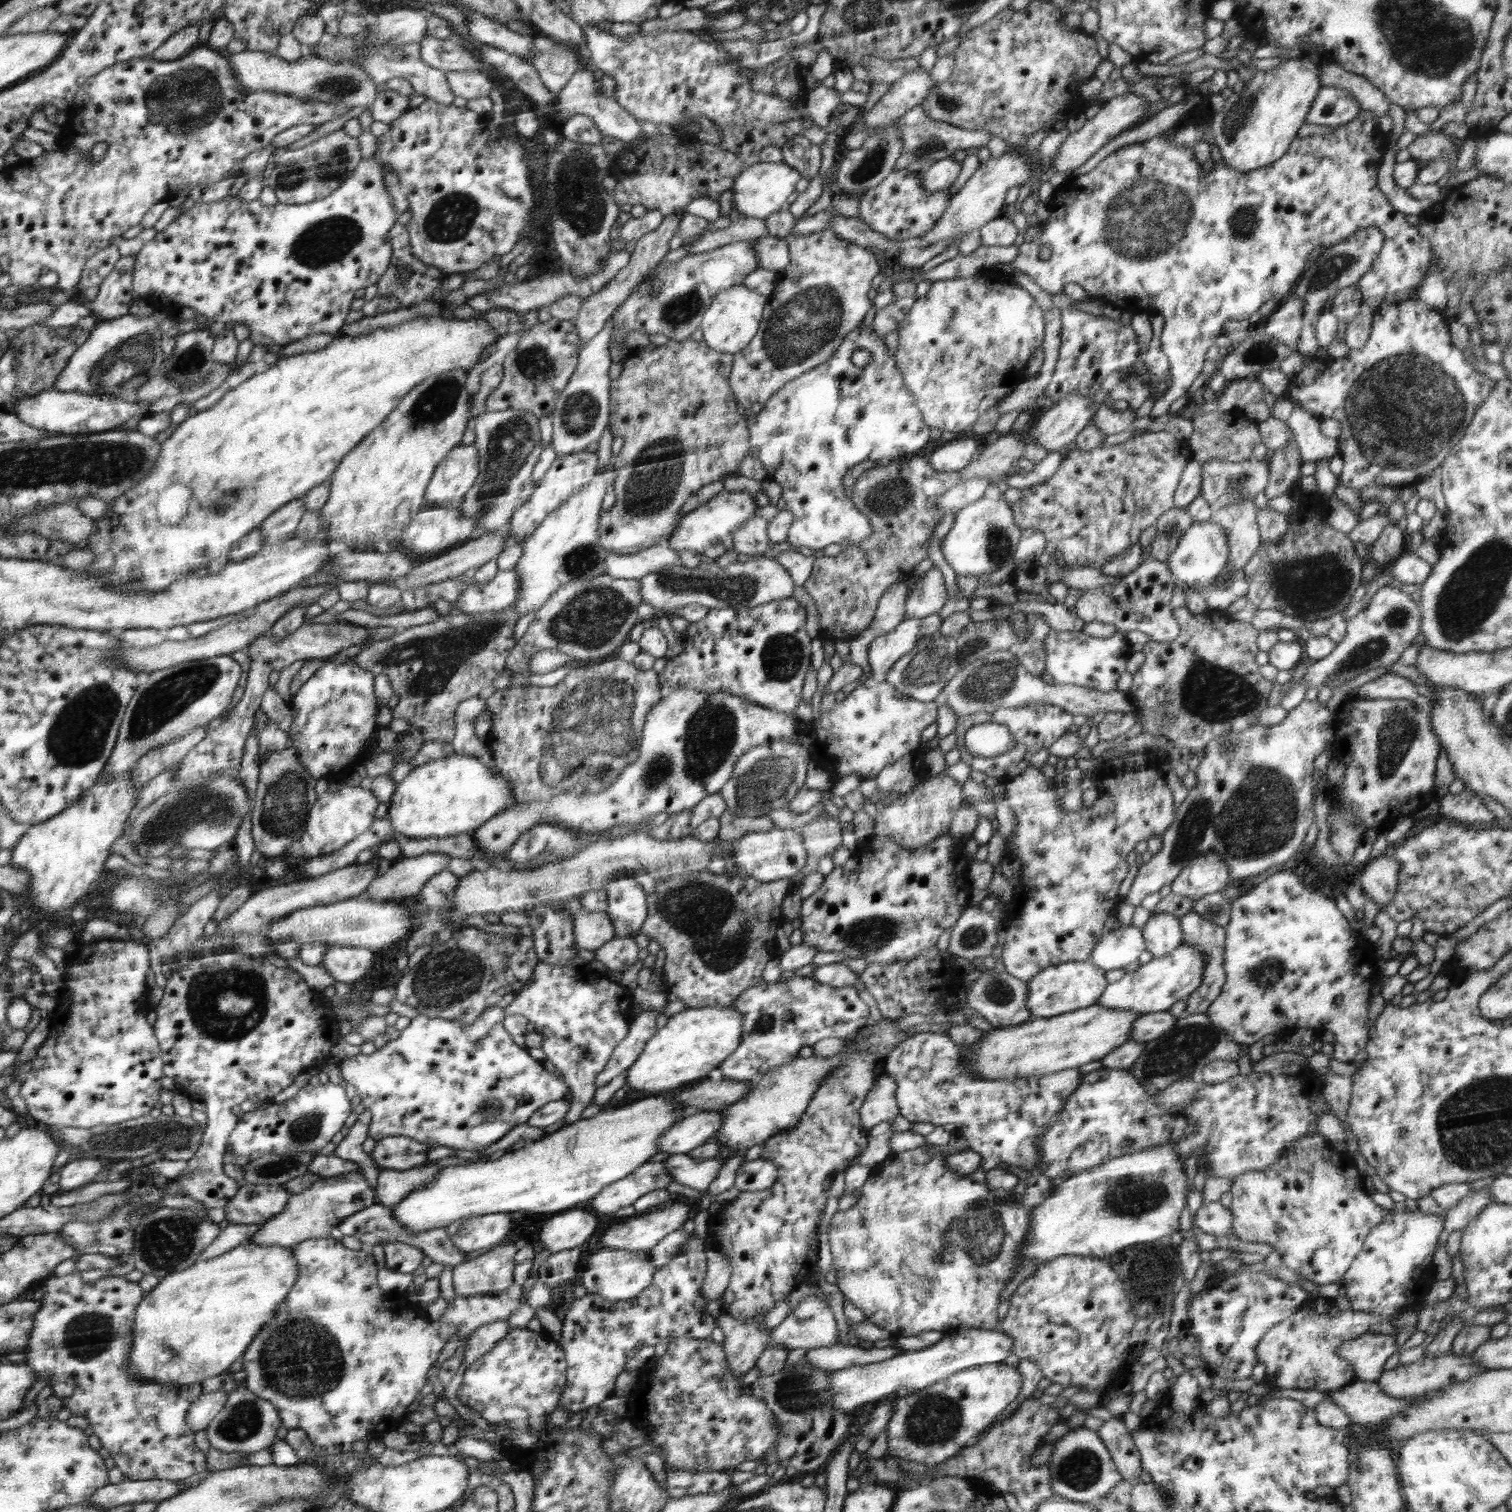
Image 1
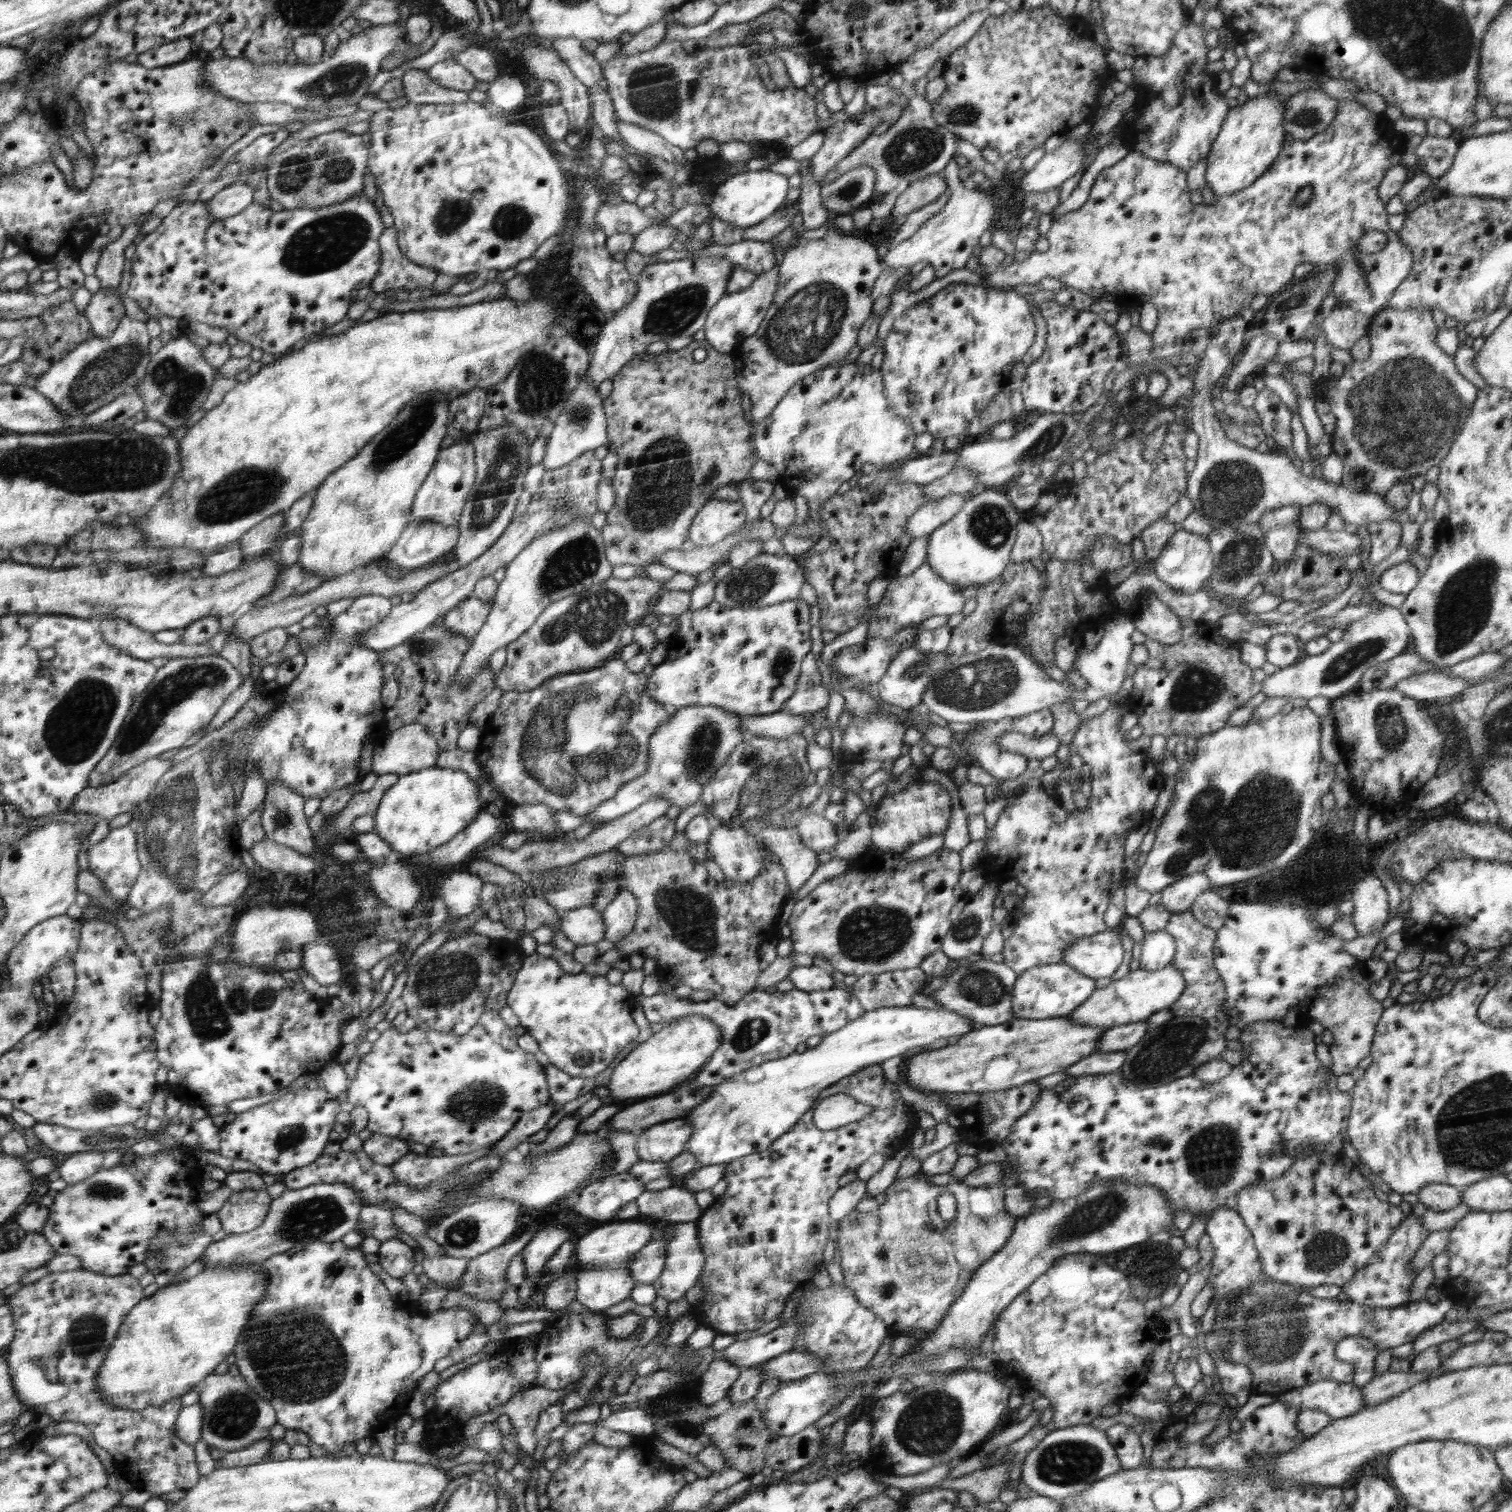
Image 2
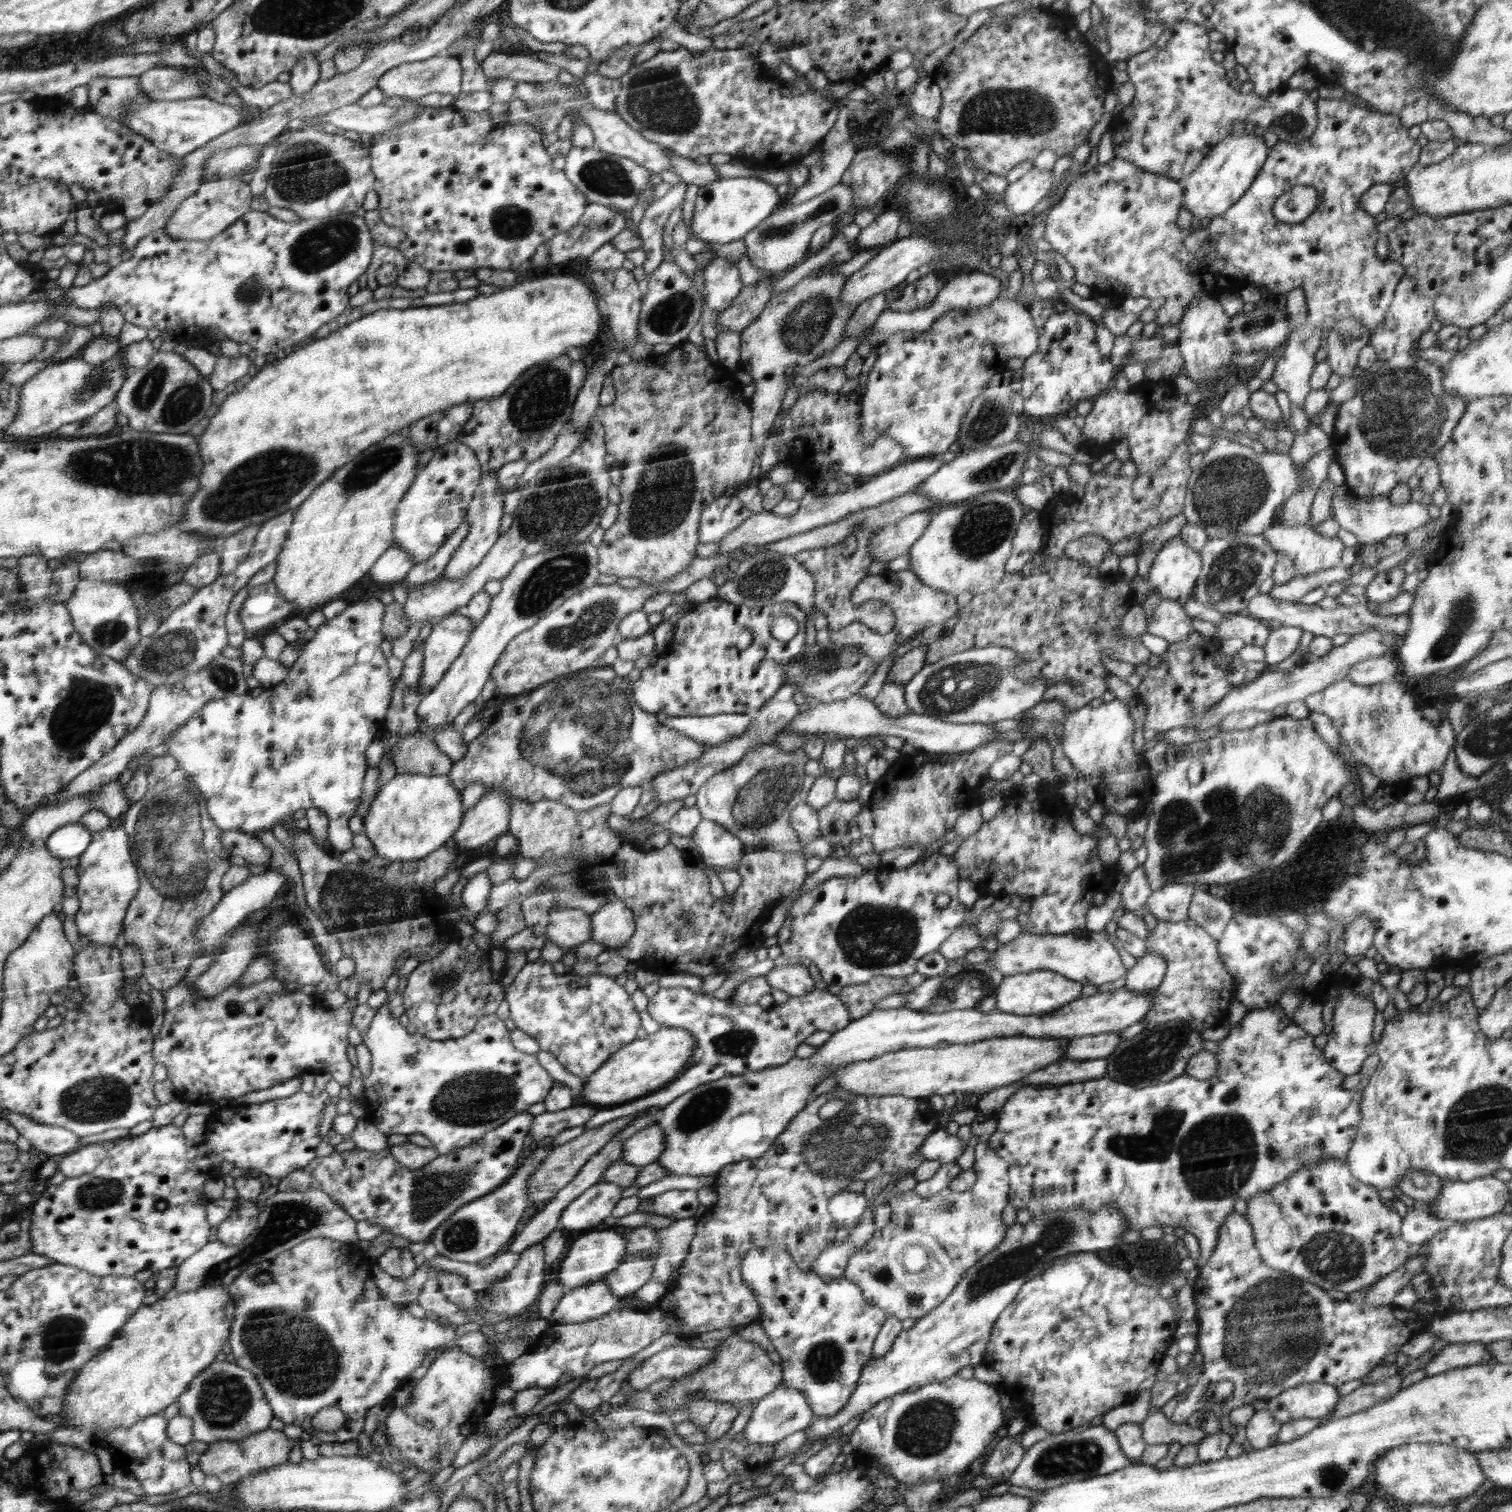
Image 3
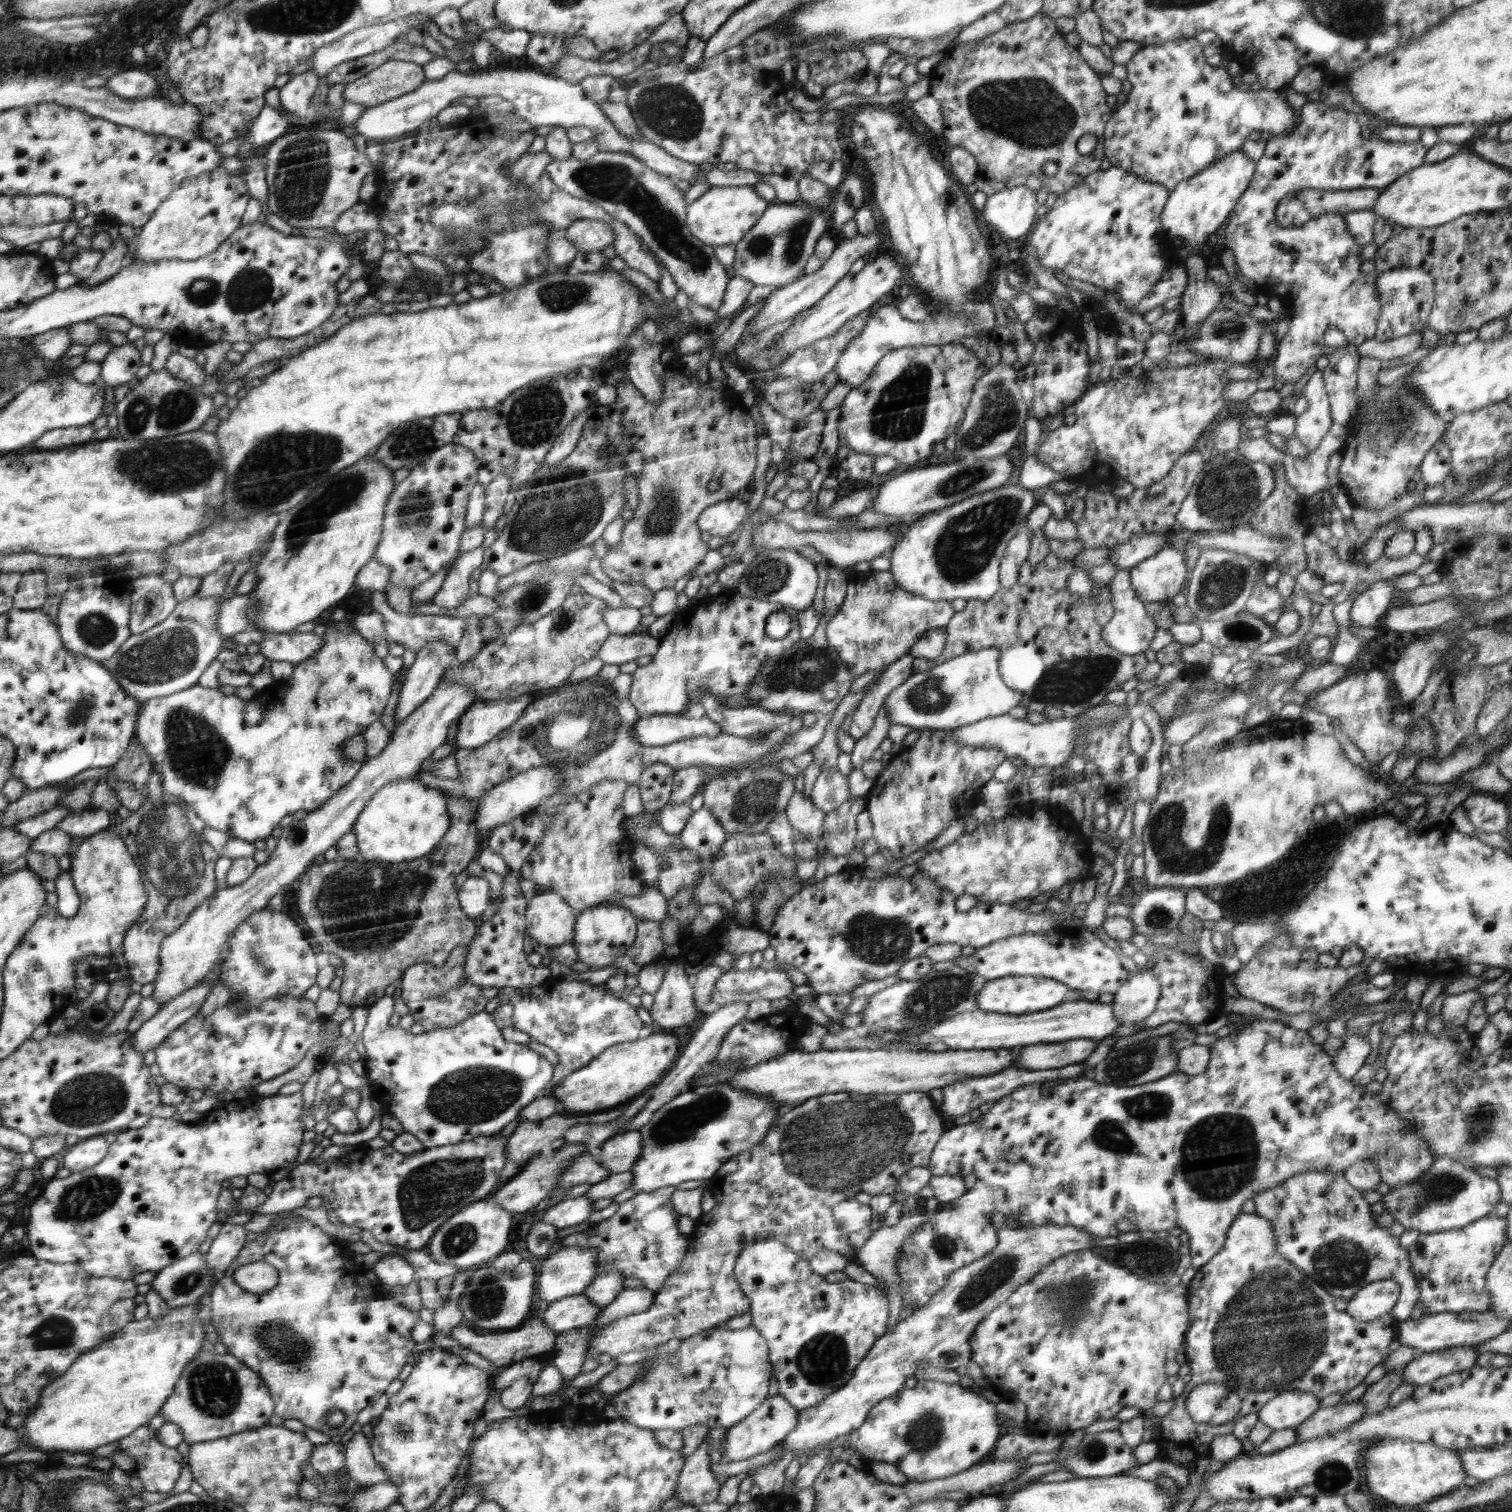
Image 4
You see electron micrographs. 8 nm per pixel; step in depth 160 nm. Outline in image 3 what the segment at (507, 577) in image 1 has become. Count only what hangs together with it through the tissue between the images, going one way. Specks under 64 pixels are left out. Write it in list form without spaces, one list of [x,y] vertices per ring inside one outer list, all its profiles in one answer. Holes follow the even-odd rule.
[[[462,611],[461,615],[447,615],[432,627],[424,644],[424,674],[421,688],[430,693],[449,670],[469,642],[474,630],[473,621]]]

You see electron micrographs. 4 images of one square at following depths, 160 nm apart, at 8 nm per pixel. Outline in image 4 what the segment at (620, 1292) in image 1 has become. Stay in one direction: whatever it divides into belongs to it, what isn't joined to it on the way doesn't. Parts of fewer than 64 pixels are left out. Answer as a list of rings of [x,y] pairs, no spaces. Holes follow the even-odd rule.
[[[580,1292],[551,1302],[541,1319],[558,1335],[592,1323],[602,1311],[604,1308],[599,1308]]]

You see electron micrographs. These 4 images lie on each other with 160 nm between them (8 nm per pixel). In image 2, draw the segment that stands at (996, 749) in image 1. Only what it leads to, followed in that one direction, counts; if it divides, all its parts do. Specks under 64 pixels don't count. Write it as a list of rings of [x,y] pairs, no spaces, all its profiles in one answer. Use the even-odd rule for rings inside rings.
[[[1005,732],[997,740],[998,750],[1012,752],[1028,759],[1042,760],[1047,756],[1053,756],[1061,744],[1051,732],[1034,738],[1020,732]]]

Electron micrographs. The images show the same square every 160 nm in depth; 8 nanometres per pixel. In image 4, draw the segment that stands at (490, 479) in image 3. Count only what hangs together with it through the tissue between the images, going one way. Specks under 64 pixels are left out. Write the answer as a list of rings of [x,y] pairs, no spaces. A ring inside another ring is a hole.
[[[480,546],[469,552],[464,552],[454,563],[443,581],[440,590],[434,595],[431,602],[438,608],[458,608],[467,600],[468,580],[474,578],[478,567],[484,562],[485,548]]]

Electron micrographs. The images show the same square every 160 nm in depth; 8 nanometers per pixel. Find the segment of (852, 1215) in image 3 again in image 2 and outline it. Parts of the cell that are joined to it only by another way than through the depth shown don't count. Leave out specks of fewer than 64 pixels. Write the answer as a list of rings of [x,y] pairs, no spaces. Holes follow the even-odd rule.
[[[856,1178],[845,1186],[840,1187],[830,1199],[829,1217],[832,1221],[840,1222],[850,1211],[856,1210],[858,1202],[866,1197],[866,1180]]]

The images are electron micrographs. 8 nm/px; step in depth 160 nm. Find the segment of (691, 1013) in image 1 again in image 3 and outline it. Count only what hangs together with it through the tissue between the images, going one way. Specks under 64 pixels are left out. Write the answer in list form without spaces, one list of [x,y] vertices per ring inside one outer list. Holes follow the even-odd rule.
[[[663,1027],[655,1034],[645,1034],[628,1046],[622,1047],[602,1068],[586,1077],[582,1100],[590,1106],[616,1105],[616,1102],[634,1100],[652,1090],[660,1090],[664,1084],[682,1074],[684,1064],[693,1056],[695,1034],[683,1027]]]

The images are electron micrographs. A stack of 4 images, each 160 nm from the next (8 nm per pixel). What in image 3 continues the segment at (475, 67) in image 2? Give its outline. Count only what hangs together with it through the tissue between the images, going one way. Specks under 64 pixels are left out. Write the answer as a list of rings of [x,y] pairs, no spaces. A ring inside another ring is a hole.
[[[492,51],[479,64],[486,78],[508,77],[516,82],[549,83],[557,80],[560,68],[538,59],[536,54],[513,55]]]

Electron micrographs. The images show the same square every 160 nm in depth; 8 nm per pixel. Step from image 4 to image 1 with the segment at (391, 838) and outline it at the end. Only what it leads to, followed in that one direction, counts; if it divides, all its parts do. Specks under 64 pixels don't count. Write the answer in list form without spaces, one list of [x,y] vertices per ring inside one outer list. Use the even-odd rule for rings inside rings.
[[[450,755],[413,767],[387,802],[387,819],[398,834],[416,840],[474,831],[494,815],[516,804],[513,785],[477,756]]]

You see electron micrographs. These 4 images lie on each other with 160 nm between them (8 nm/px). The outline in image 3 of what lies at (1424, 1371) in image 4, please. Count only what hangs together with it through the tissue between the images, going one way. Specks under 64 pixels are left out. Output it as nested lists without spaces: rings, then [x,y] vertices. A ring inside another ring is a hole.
[[[1484,1343],[1447,1344],[1428,1361],[1426,1377],[1488,1362],[1491,1362],[1491,1354]]]

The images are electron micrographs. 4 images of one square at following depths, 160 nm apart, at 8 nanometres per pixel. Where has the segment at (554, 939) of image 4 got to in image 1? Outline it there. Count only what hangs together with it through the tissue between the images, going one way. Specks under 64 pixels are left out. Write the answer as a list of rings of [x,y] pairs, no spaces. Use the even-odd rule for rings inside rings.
[[[581,910],[575,915],[575,936],[578,948],[594,951],[617,937],[616,926],[605,911]]]

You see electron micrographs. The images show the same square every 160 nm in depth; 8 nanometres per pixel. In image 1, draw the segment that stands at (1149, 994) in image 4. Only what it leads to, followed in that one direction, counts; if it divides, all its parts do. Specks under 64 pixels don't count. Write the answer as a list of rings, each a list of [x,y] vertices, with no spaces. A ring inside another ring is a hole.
[[[1170,913],[1153,914],[1142,929],[1146,951],[1154,958],[1170,955],[1183,943],[1180,928],[1180,917]]]

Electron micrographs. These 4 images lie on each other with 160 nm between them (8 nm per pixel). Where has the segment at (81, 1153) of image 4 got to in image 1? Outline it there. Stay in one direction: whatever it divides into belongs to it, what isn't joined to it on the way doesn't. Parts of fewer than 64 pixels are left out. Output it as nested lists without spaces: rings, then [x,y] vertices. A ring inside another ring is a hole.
[[[84,1157],[67,1162],[59,1170],[61,1192],[69,1192],[92,1183],[96,1175],[102,1171],[103,1167],[98,1159]]]

